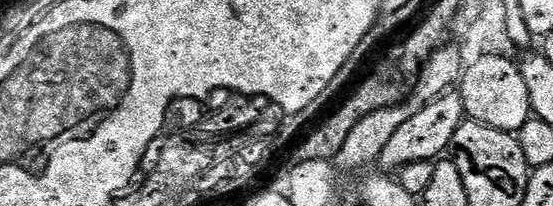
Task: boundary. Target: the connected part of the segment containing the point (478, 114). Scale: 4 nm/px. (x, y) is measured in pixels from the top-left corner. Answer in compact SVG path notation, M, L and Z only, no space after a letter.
M507 55L483 58L465 70L461 80L462 110L470 120L480 121L490 129L518 134L532 120L533 112L522 68L514 65L509 58Z

